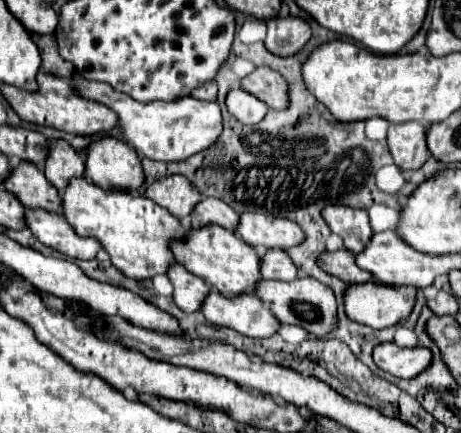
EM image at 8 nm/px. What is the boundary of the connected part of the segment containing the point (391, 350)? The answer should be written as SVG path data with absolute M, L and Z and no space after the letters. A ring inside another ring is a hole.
M380 343L372 351L374 363L396 377L416 377L430 365L432 353L426 347L398 347L396 343Z

